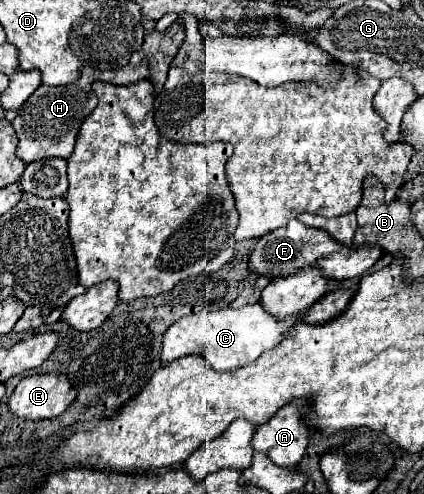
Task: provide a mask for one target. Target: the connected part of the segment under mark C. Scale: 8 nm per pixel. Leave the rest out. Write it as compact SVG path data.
M261 304L243 306L239 310L235 310L231 306L213 310L213 312L201 310L197 314L189 314L185 318L177 320L175 324L171 324L167 328L167 332L163 334L163 344L161 344L161 360L163 360L163 364L167 364L167 362L173 362L187 354L203 354L207 358L209 366L217 372L247 366L261 352L279 344L283 334L287 334L297 320L301 320L301 314L279 322L277 318L267 314L261 308Z

